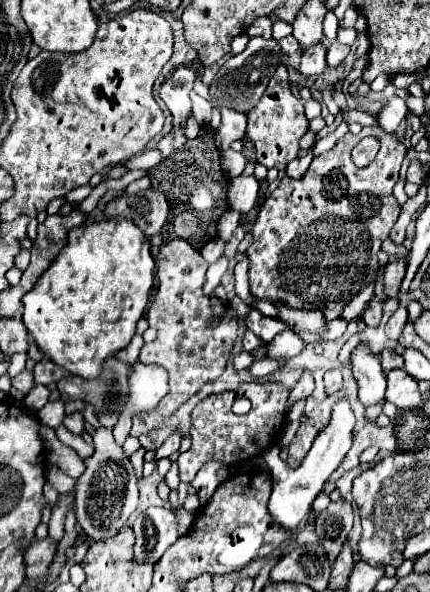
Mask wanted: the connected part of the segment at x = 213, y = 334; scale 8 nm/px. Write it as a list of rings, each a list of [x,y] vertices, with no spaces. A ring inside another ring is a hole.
[[[174,238],[160,248],[158,254],[158,288],[148,308],[148,324],[158,330],[154,342],[144,344],[140,350],[140,362],[162,364],[170,374],[170,392],[160,400],[156,410],[148,414],[138,414],[132,420],[132,436],[148,436],[150,432],[162,428],[162,424],[174,416],[174,412],[194,396],[204,384],[214,382],[226,370],[234,340],[238,338],[240,320],[234,308],[226,308],[218,320],[212,320],[210,296],[202,292],[206,280],[208,262],[190,242]],[[214,322],[214,324],[212,324]]]

